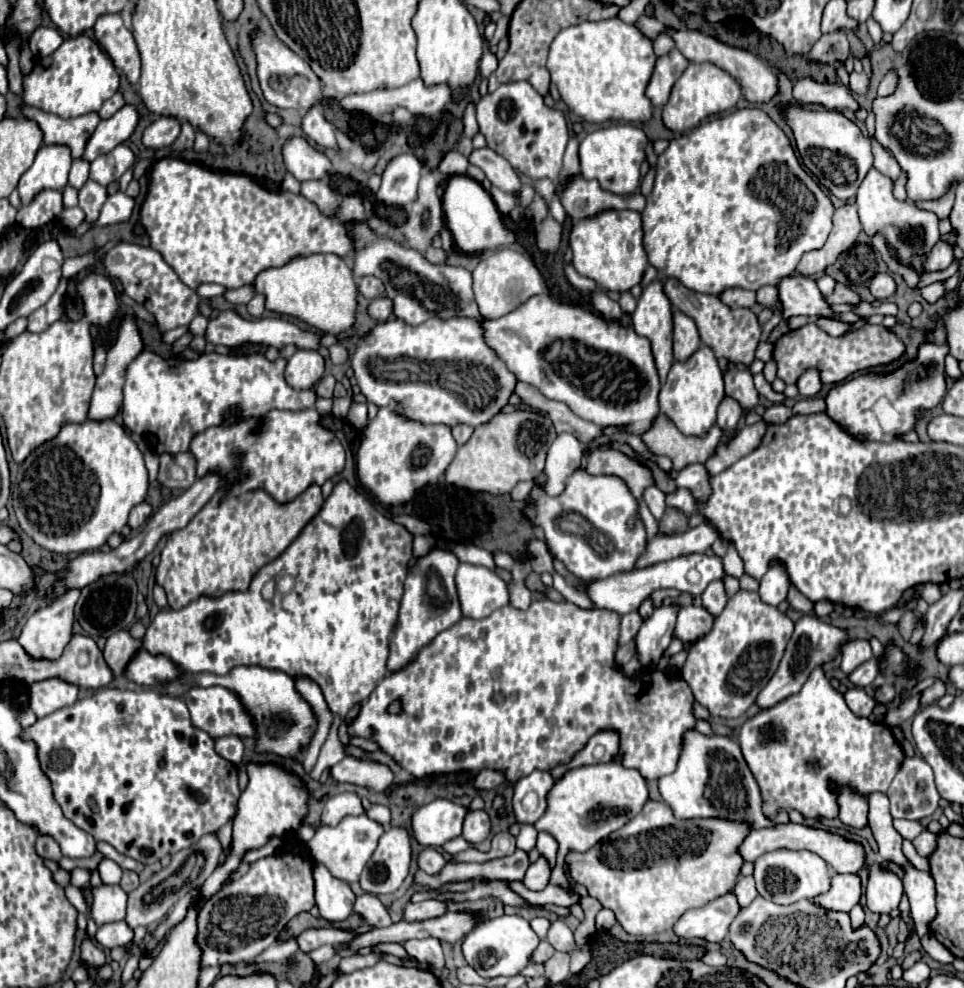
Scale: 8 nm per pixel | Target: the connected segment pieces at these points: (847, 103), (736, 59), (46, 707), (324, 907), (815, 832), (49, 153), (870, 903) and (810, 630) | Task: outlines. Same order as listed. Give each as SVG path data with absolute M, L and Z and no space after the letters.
M802 78L794 82L792 96L798 104L822 104L826 110L856 110L858 102L842 84L820 84L812 78Z
M668 30L668 34L674 38L676 48L690 62L712 62L718 68L722 68L724 72L728 72L730 76L734 76L738 80L738 84L742 86L742 94L744 94L744 98L748 102L764 104L764 102L770 102L778 94L778 74L776 74L776 70L770 64L766 64L760 58L756 58L754 54L750 54L748 50L722 44L716 38L712 38L708 34L702 34L702 32L694 32L694 30L682 30L682 32Z
M50 678L38 684L28 686L30 694L30 708L38 718L48 716L64 706L70 706L78 700L78 686L68 684L60 678Z
M324 864L314 866L316 880L316 904L320 916L328 922L344 922L354 910L354 892L350 886L338 878L334 878Z
M778 824L774 828L762 828L762 830L752 830L746 840L738 846L738 854L742 856L744 862L754 862L758 856L778 850L778 848L788 848L788 850L810 850L818 854L824 862L828 862L836 872L852 872L856 874L860 868L864 868L864 848L858 842L848 842L832 832L826 832L822 828L814 826L804 826L804 824Z
M42 146L34 158L34 164L18 182L22 206L30 204L32 198L46 188L62 190L68 184L70 166L72 156L66 146Z
M880 862L868 866L868 882L866 882L866 906L872 912L888 914L890 910L898 908L902 900L902 880L894 876L888 868Z
M802 616L798 622L796 622L796 630L794 630L794 636L790 638L788 642L788 648L784 652L784 658L778 666L778 670L774 672L774 676L770 678L770 682L766 684L766 688L762 688L762 692L758 694L758 700L756 700L756 706L760 710L766 710L766 708L772 708L774 704L786 700L788 696L796 694L802 684L806 682L808 674L818 666L818 664L824 664L828 660L832 660L836 656L836 650L842 648L842 644L848 640L846 632L840 630L840 628L834 628L830 624L824 624L820 622L818 618L814 616Z

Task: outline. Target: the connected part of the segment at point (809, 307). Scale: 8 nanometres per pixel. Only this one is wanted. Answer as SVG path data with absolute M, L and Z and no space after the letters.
M788 276L780 282L780 302L784 308L784 318L804 314L804 316L826 316L838 318L832 306L824 300L816 280L806 276Z

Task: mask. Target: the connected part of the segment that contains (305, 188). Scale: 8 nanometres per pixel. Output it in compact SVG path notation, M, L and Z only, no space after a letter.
M318 180L302 182L302 196L308 198L310 202L314 202L318 206L318 210L330 218L336 216L336 212L340 208L338 196L334 194L334 190L326 182L318 182Z

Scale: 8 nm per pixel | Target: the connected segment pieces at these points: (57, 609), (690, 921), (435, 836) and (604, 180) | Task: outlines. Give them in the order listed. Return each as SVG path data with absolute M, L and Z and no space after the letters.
M72 590L46 608L34 612L18 636L20 646L32 658L58 658L72 638L74 604L80 592Z
M724 894L702 908L684 912L674 924L678 938L704 938L708 942L722 942L728 934L730 922L740 912L734 894Z
M438 798L412 814L412 838L422 846L442 846L462 834L464 816L464 806Z
M610 124L584 136L580 142L580 174L584 180L596 180L602 190L628 196L640 186L640 164L648 144L642 128L634 124Z

